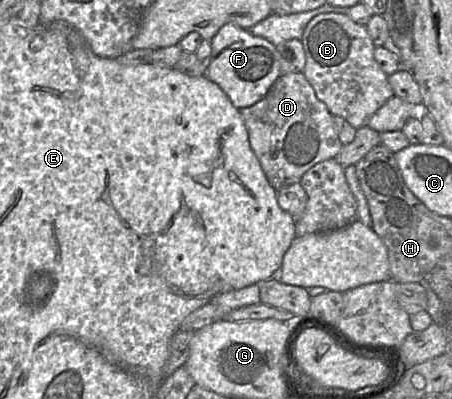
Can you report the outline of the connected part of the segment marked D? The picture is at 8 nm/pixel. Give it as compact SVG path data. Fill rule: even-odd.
M303 72L282 74L266 96L256 104L239 110L248 131L249 144L276 191L299 182L306 171L319 162L336 158L344 146L336 132L333 115L320 101Z

